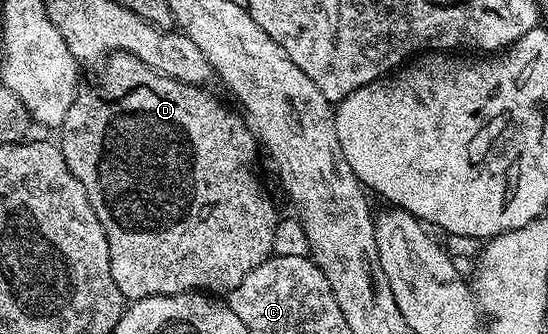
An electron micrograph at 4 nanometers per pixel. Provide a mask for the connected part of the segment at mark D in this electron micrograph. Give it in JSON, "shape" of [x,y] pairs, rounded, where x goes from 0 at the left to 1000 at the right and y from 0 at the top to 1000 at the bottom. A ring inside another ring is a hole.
{"shape":[[[212,159],[186,192],[188,240],[181,260],[146,269],[139,281],[133,314],[126,314],[126,338],[119,338],[119,362],[104,392],[104,425],[119,470],[119,494],[155,554],[155,578],[162,590],[162,614],[170,614],[170,638],[177,638],[177,662],[192,686],[192,710],[199,722],[199,793],[206,817],[206,841],[214,841],[214,865],[221,865],[226,898],[245,901],[288,883],[339,883],[343,877],[412,877],[423,871],[469,793],[476,793],[498,760],[498,698],[505,686],[513,644],[502,635],[502,608],[491,587],[480,584],[465,524],[458,515],[458,485],[465,476],[469,416],[442,341],[420,332],[392,284],[378,275],[380,263],[352,249],[332,249],[307,225],[283,213],[265,183],[241,165]]]}

